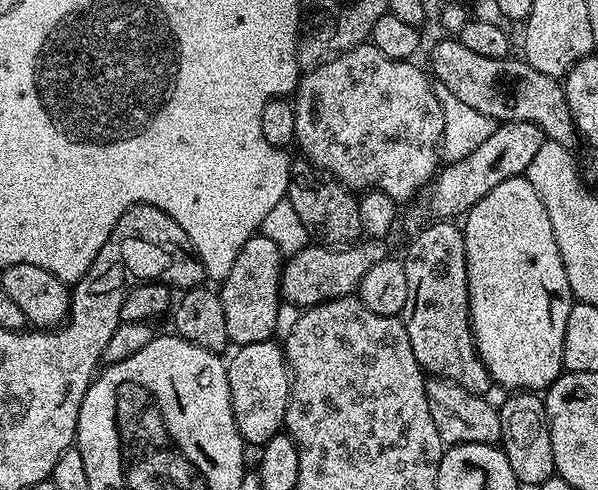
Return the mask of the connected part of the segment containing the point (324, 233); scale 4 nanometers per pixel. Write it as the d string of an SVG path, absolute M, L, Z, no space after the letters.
M306 162L292 163L291 181L285 199L293 206L293 210L297 210L301 226L305 226L308 237L320 245L346 246L356 243L363 236L356 193L334 176Z

